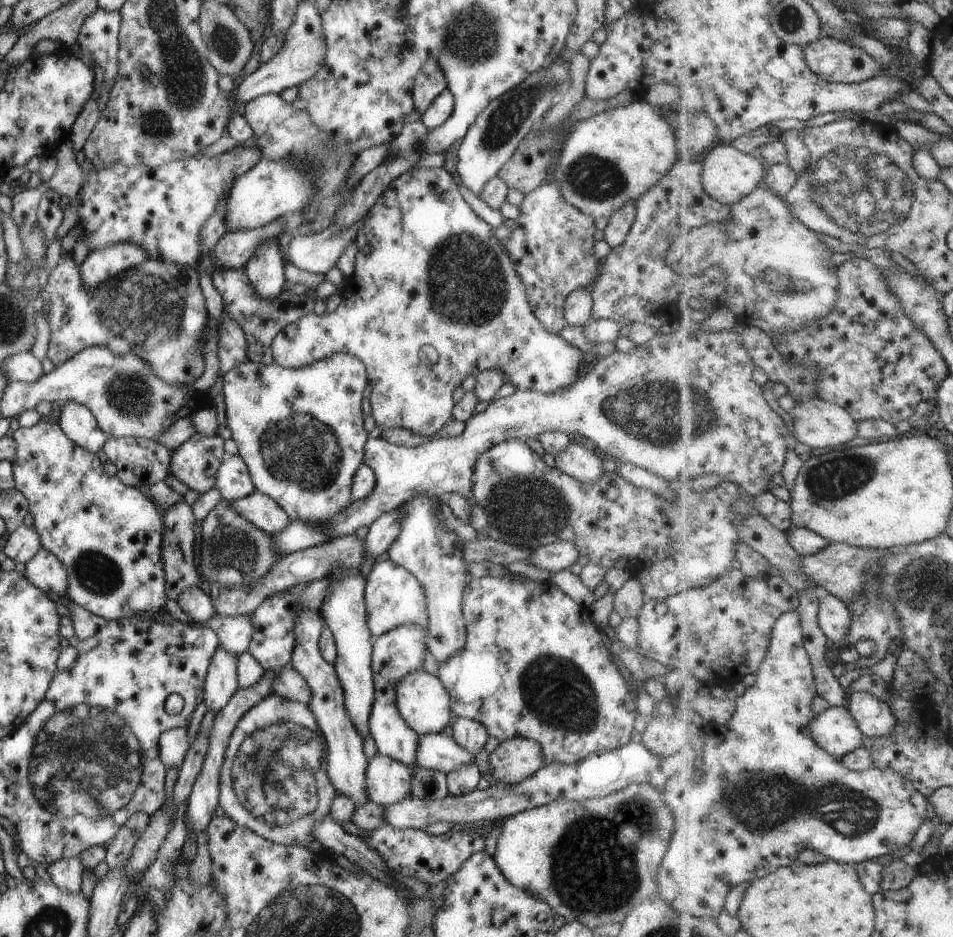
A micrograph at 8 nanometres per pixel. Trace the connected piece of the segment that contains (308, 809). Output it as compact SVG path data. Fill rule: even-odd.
M271 692L242 714L229 735L218 772L218 806L223 815L237 826L261 838L286 847L305 848L314 840L311 834L313 827L328 815L336 795L326 773L326 756L326 745L309 707Z

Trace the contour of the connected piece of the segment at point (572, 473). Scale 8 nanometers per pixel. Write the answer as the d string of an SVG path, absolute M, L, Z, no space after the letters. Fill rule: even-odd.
M567 443L567 446L554 454L553 462L554 468L582 483L593 482L605 473L601 469L601 460L593 451L576 443Z

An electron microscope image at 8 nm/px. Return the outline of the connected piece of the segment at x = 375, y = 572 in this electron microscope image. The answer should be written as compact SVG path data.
M382 557L375 561L364 580L364 604L366 606L366 625L373 636L378 637L386 630L403 623L428 625L424 588L408 570Z

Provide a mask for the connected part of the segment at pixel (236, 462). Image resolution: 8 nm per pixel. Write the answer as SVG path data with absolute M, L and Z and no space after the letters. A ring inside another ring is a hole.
M238 454L229 455L221 461L213 487L219 491L221 499L229 503L254 490L248 468Z

